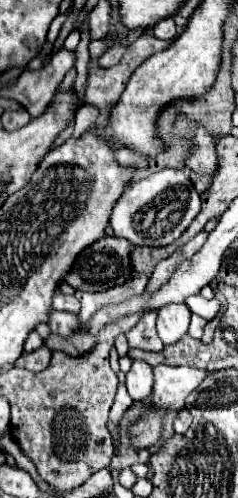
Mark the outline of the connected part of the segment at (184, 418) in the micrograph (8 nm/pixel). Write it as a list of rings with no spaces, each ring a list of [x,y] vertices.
[[[186,408],[180,410],[178,416],[176,416],[176,422],[174,422],[174,430],[176,430],[176,434],[186,434],[186,430],[190,428],[190,424],[192,424],[192,416],[190,416],[190,412],[188,412]]]

